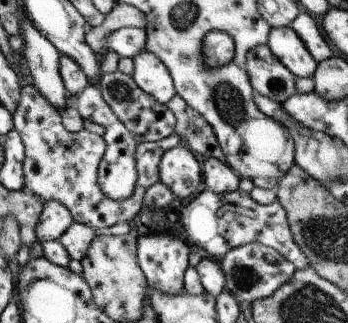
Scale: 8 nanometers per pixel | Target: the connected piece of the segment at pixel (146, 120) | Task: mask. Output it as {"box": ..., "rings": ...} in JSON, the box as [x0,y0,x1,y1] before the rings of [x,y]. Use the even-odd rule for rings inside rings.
{"box":[97,71,175,141],"rings":[[[119,71],[102,74],[97,86],[105,103],[133,136],[141,136],[145,141],[159,141],[175,133],[175,116],[166,105],[161,105],[153,96],[141,91],[131,75],[125,75]]]}

